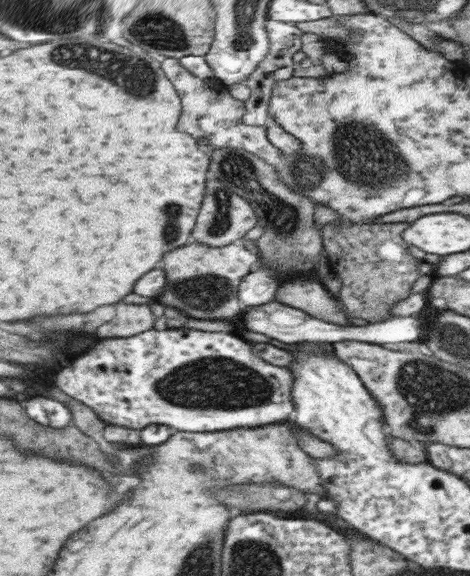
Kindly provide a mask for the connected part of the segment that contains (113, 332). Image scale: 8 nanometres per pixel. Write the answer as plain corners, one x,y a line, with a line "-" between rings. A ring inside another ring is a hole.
118,303
114,319
98,327
98,333
94,335
102,338
132,337
154,329
155,320
152,321
152,311
148,309
148,305

